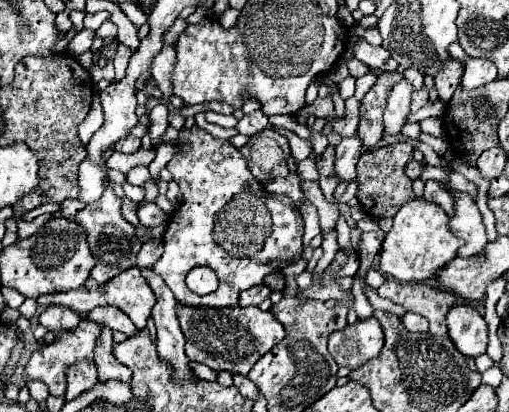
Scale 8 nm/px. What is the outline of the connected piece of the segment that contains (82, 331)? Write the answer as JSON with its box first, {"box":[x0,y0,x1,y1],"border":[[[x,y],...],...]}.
{"box":[25,320,101,396],"border":[[[81,320],[79,326],[71,332],[71,334],[63,334],[61,338],[57,338],[53,344],[43,346],[41,350],[37,350],[31,360],[25,366],[25,382],[29,380],[43,380],[49,386],[49,394],[51,396],[65,396],[65,380],[67,380],[67,368],[69,364],[83,360],[83,358],[93,358],[93,348],[95,348],[95,340],[101,334],[101,326],[91,322],[91,320]]]}

